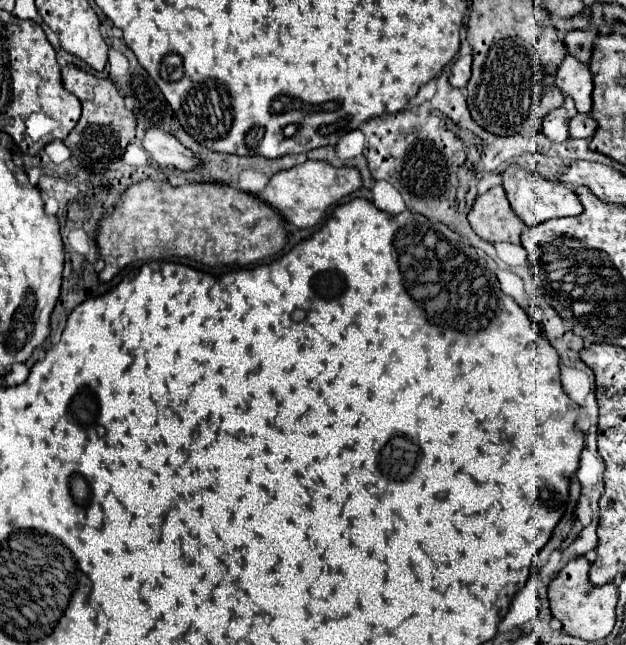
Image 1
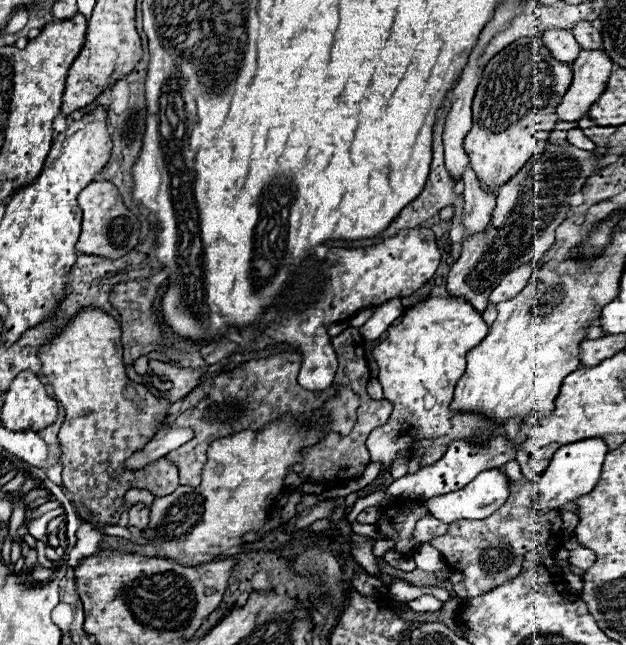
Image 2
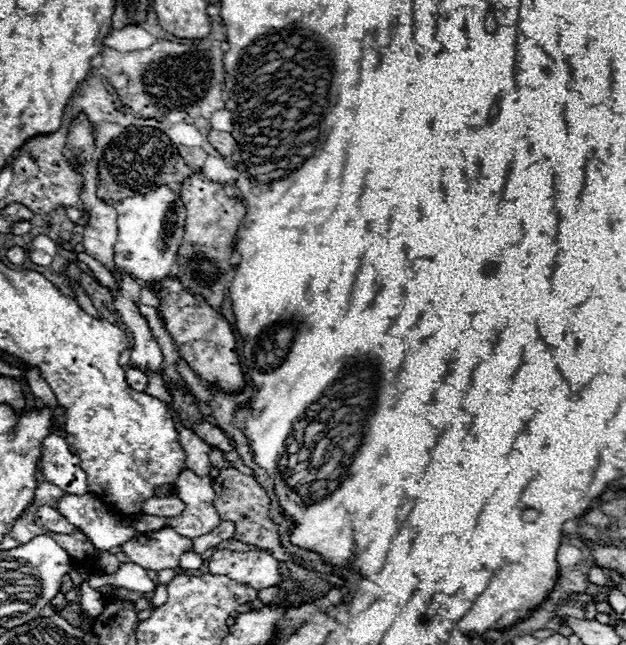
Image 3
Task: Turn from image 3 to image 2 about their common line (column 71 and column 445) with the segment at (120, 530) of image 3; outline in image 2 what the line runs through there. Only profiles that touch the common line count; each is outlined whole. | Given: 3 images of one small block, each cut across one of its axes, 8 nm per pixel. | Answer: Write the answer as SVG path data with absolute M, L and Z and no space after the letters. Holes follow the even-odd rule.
M490 468L490 470L480 472L480 476L476 476L464 488L460 488L456 492L448 492L444 496L434 496L434 498L426 500L424 506L428 508L428 512L432 516L436 516L438 520L444 520L446 524L450 524L450 522L460 520L460 518L468 518L468 520L488 518L492 512L496 512L506 502L508 496L510 496L510 478L506 476L504 470Z

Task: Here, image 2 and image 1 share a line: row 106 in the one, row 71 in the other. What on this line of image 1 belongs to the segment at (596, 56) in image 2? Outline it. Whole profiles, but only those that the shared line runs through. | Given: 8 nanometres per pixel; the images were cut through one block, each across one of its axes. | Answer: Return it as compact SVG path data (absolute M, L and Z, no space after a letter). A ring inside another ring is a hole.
M566 56L556 72L556 86L562 94L576 102L576 110L588 114L592 110L592 74L590 68L578 62L574 56Z

